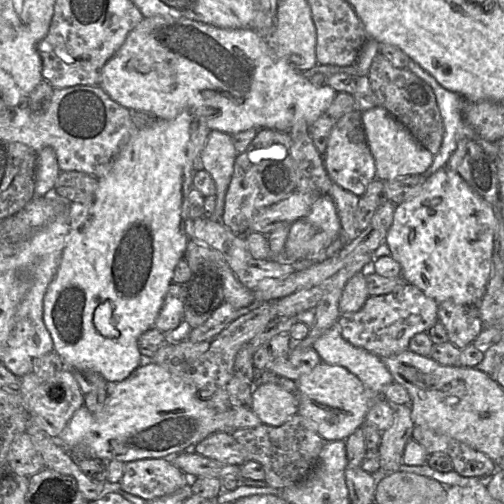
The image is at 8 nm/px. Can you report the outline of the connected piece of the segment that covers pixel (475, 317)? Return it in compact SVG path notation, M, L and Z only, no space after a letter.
M452 300L438 303L438 320L444 325L448 340L462 349L483 330L477 304L459 304Z

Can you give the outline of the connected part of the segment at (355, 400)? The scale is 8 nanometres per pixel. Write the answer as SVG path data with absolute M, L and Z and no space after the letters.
M321 362L296 380L300 414L326 441L346 440L366 422L366 414L382 393L375 393L340 365Z

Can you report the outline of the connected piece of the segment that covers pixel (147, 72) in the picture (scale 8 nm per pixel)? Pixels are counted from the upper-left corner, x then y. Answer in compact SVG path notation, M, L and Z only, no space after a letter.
M171 16L144 17L142 21L127 35L119 50L106 62L101 71L99 86L117 103L129 110L153 114L161 120L174 119L179 113L188 110L193 119L204 119L211 131L219 131L233 135L249 129L273 129L288 132L295 124L304 124L308 129L332 104L336 94L332 87L324 84L314 86L309 78L302 74L288 59L278 56L270 42L252 28L221 28L211 24L186 18Z

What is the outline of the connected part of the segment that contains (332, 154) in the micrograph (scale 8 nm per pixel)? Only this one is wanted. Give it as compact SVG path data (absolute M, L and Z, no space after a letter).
M356 110L342 116L333 126L323 154L324 168L331 179L342 189L361 197L376 178L375 161L367 144L361 113Z

